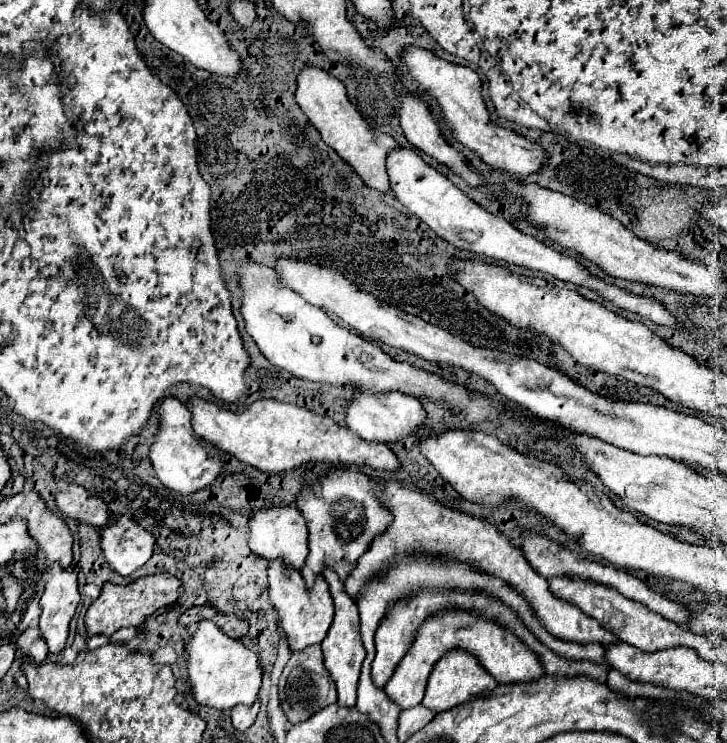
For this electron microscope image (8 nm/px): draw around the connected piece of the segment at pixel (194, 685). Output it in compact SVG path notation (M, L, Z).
M199 621L195 633L185 645L187 673L191 683L191 695L199 705L215 709L231 709L239 703L253 705L261 687L259 657L247 649L239 639L231 639L217 629L213 621Z

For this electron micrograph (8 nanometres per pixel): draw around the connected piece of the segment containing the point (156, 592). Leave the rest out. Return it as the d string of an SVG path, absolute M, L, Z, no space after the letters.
M149 575L149 577L139 577L133 583L127 585L113 585L105 583L101 589L101 595L91 603L85 615L85 629L87 635L113 635L121 627L139 627L147 615L155 613L159 607L171 605L177 601L177 589L179 589L179 579L171 575Z

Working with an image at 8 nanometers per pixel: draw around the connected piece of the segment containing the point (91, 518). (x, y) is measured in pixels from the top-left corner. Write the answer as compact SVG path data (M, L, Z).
M69 485L65 491L59 491L55 503L61 515L79 523L101 527L111 521L111 513L105 501L89 495L81 485Z

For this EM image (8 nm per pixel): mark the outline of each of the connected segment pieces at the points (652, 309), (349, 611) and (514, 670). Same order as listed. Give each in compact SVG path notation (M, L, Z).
M395 147L387 153L385 165L387 165L387 175L389 175L393 195L413 215L417 215L423 223L427 223L441 239L449 241L457 249L473 251L473 253L487 255L487 257L497 259L497 261L505 261L505 263L513 263L513 265L521 265L521 267L527 267L527 269L549 273L555 279L585 285L585 287L597 291L599 295L603 295L605 299L613 301L621 309L639 313L641 317L647 317L657 325L675 327L675 317L661 303L657 303L655 299L649 299L649 297L639 297L639 295L627 293L627 291L623 291L615 285L607 285L607 283L599 281L581 263L577 263L573 257L567 257L567 255L547 247L545 243L537 241L535 237L521 233L519 229L515 229L505 219L487 213L477 203L473 203L465 193L461 193L443 173L429 167L415 151L411 151L407 147Z
M327 569L327 573L323 573L323 577L329 583L329 591L331 591L331 597L333 597L333 603L335 603L333 625L331 625L327 637L321 643L323 657L325 657L325 667L327 667L327 671L331 673L333 681L337 685L337 693L339 693L337 705L341 705L341 707L355 707L361 663L365 659L365 649L363 649L361 635L359 635L359 611L357 611L357 605L351 601L351 597L347 597L347 593L343 589L343 583L339 581L339 577L335 573L331 573Z
M443 611L443 613L427 619L421 625L421 629L417 633L417 641L413 641L411 651L397 665L393 677L389 679L389 683L385 687L387 697L393 703L397 703L401 709L417 707L423 701L425 687L427 687L427 681L429 681L429 675L431 675L435 663L453 649L463 649L463 651L475 655L475 659L483 665L483 669L487 673L491 673L491 677L499 685L531 683L531 681L539 681L545 675L535 653L531 653L511 631L501 629L497 623L479 619L465 611Z

